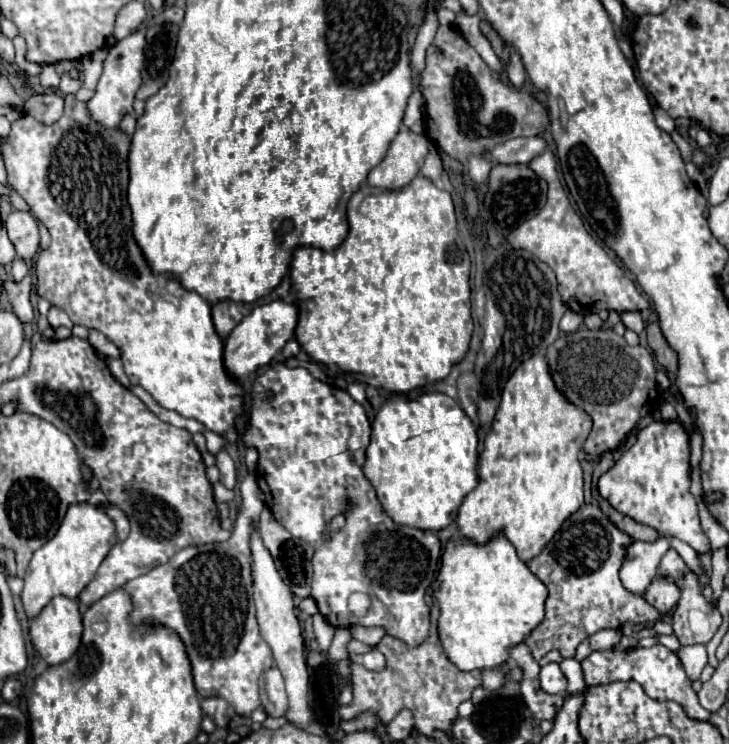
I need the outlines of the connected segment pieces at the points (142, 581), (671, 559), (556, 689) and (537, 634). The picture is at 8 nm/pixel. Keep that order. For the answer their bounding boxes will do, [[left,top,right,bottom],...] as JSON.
[[124,473,274,717],[658,549,686,577],[540,663,566,695],[526,505,660,661]]

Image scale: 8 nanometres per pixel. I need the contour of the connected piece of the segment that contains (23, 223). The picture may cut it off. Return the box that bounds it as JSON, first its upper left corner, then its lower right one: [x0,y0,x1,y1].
[6,211,40,261]

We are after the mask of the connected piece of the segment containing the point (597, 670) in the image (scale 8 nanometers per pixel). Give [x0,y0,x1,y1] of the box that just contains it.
[582,645,710,721]

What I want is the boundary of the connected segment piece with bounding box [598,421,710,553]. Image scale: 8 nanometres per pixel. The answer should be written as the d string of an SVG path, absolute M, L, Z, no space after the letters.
M654 421L638 433L636 443L598 479L598 493L622 515L632 517L642 525L650 525L660 537L678 537L698 553L710 551L710 541L700 527L698 503L690 493L690 437L678 421Z

